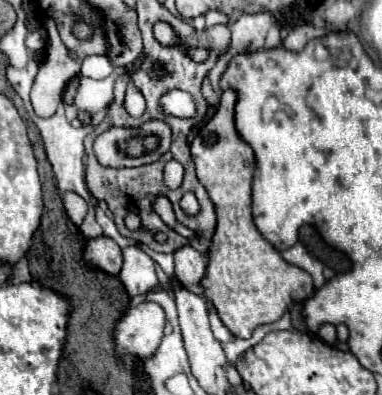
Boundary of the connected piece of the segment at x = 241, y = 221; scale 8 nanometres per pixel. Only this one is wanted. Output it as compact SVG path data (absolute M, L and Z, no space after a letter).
M233 90L221 94L215 116L191 142L191 156L197 178L205 186L217 212L217 228L211 238L209 262L201 280L205 290L203 296L215 306L221 322L233 336L247 338L259 324L279 320L291 300L307 300L313 294L313 280L303 268L287 264L251 220L251 176L255 170L255 156L235 130L235 100L237 94Z

